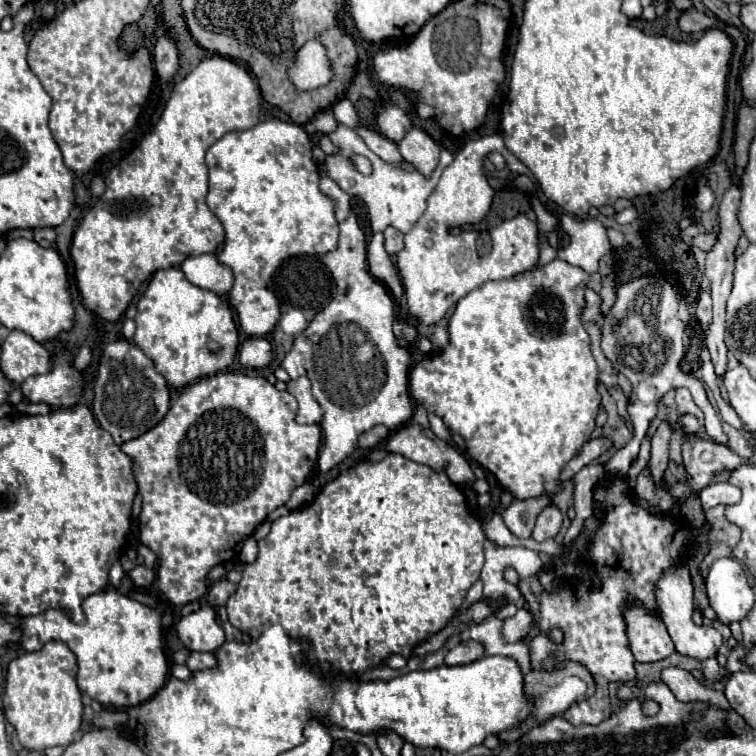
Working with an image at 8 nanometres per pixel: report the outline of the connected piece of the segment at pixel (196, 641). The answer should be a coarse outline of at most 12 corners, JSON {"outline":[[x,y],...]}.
{"outline":[[209,604],[177,624],[193,652],[217,652],[225,632]]}

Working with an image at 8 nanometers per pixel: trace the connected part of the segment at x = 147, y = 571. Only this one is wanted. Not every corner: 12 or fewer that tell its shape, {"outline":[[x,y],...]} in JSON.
{"outline":[[135,566],[129,572],[137,588],[149,588],[155,572],[147,566]]}

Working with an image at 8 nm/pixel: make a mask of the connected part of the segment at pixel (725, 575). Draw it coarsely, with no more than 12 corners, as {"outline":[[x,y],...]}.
{"outline":[[733,558],[713,562],[709,604],[723,624],[753,608],[745,570]]}

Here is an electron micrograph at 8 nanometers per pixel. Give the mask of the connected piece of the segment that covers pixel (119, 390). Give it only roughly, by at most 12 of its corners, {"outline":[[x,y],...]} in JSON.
{"outline":[[127,340],[105,346],[93,414],[119,446],[169,412],[167,380]]}

